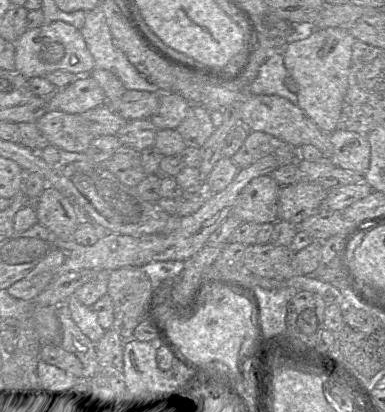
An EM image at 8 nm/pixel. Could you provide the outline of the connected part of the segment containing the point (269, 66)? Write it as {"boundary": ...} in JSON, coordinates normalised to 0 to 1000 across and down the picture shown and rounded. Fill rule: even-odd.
{"boundary":[[[735,124],[704,133],[675,163],[668,187],[647,206],[647,226],[665,231],[722,231],[774,255],[771,228],[738,204],[745,167],[738,158]]]}

